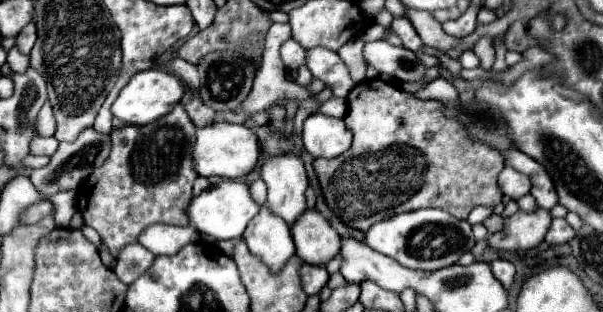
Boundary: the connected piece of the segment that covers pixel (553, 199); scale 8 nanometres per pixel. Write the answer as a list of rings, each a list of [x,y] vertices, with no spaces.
[[[521,150],[509,152],[509,156],[503,156],[503,158],[505,158],[507,166],[511,166],[531,178],[531,184],[533,184],[531,194],[539,208],[551,210],[557,204],[557,192],[553,188],[553,182],[549,178],[549,174],[545,172],[545,168],[537,160],[525,156]]]

